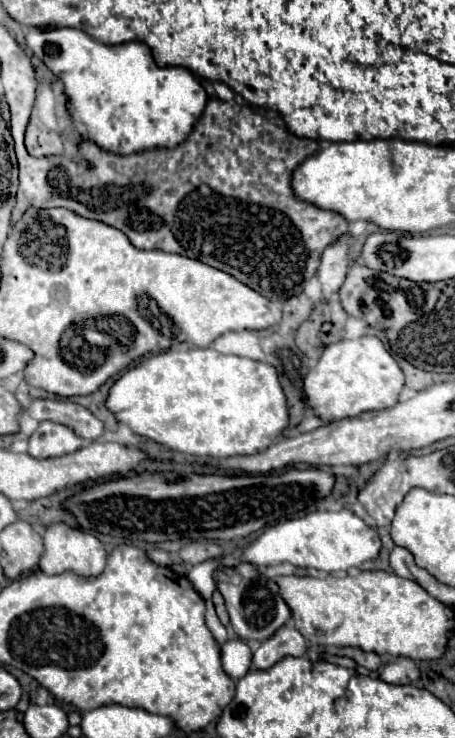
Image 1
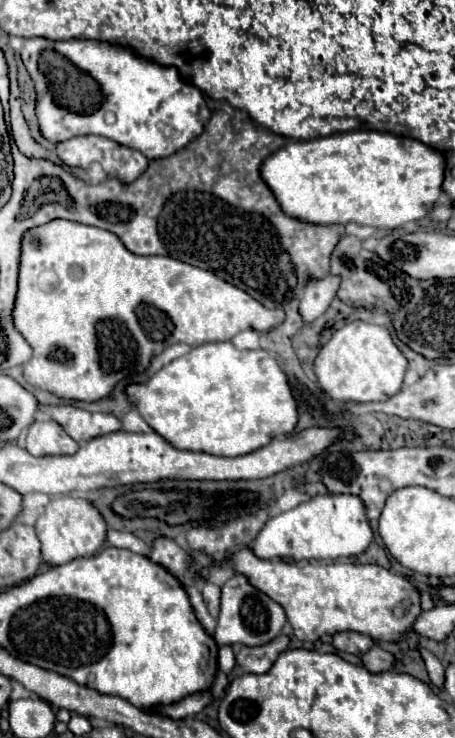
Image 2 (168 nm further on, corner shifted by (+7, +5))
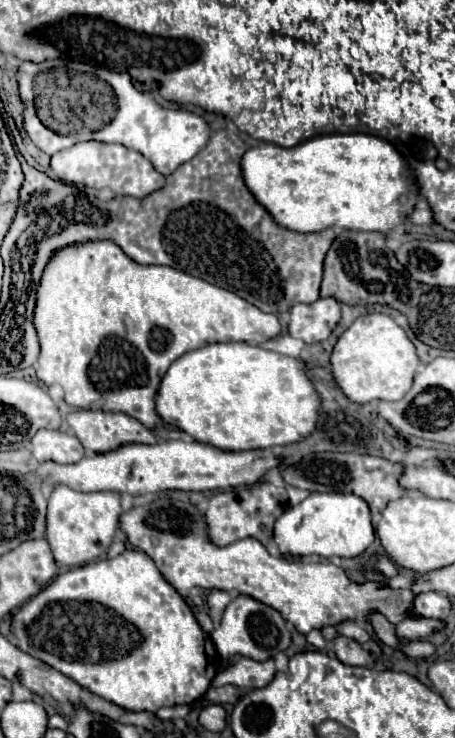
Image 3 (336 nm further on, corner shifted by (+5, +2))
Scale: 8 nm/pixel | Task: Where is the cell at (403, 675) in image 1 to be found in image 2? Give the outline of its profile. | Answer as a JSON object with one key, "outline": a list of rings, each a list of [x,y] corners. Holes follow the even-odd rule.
{"outline":[[[372,645],[372,649],[368,649],[362,657],[360,657],[362,665],[370,671],[370,673],[382,673],[382,671],[390,671],[394,665],[394,657],[380,649],[378,645]]]}

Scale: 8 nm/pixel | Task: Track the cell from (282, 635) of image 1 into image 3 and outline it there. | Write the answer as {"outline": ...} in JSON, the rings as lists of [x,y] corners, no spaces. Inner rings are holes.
{"outline":[[[240,658],[230,668],[217,673],[212,686],[218,688],[234,684],[234,686],[240,686],[246,690],[254,690],[254,688],[266,686],[274,678],[274,674],[276,674],[274,658],[264,660],[264,662],[256,662],[252,658]]]}

